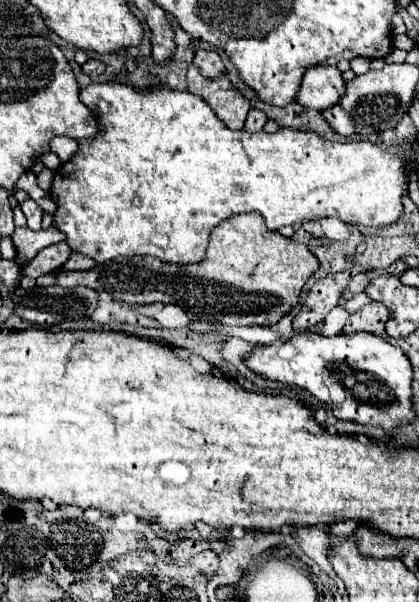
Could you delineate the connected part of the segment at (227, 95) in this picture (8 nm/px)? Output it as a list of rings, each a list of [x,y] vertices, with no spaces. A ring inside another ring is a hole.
[[[190,66],[186,72],[188,92],[198,94],[204,98],[204,102],[210,104],[212,112],[228,126],[230,130],[242,130],[246,122],[246,114],[250,110],[248,100],[232,88],[228,76],[218,78],[218,82],[208,82],[200,72],[196,72],[196,66]]]

